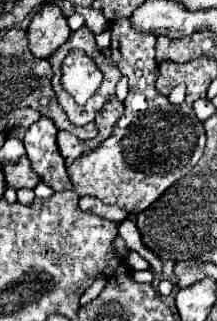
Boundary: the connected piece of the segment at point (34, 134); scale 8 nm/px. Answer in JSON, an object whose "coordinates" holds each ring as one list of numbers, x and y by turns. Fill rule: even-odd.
{"coordinates":[[41,116,35,124,29,126,23,142,27,156,31,160,33,170,41,176,45,184,53,190,71,189,64,159,57,150,57,126,53,126,51,118]]}

